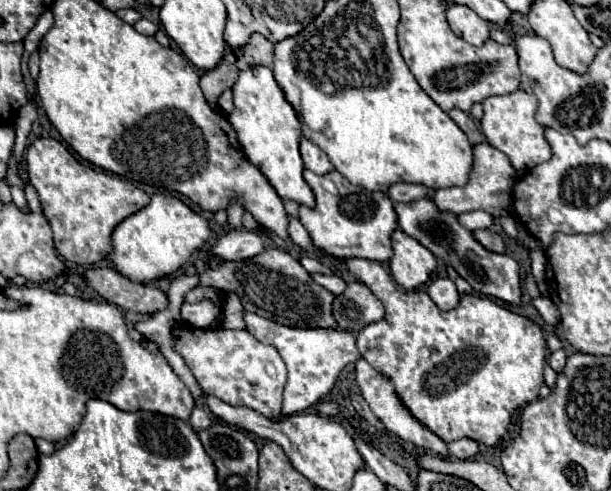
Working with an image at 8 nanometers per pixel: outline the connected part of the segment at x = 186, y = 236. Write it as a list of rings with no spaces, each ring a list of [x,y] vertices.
[[[154,194],[150,204],[130,218],[124,218],[112,232],[112,250],[106,254],[114,270],[126,274],[132,282],[154,282],[168,274],[174,274],[182,264],[186,264],[192,252],[210,238],[208,222],[192,212],[182,200],[172,194]]]

